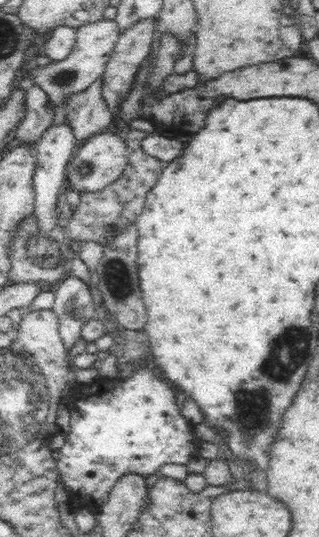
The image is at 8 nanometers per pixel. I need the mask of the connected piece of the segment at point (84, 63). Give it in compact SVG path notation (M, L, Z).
M105 19L75 28L75 32L76 43L65 60L52 61L48 65L38 66L27 73L27 77L33 78L34 85L40 86L48 94L52 108L60 103L66 105L66 101L72 94L84 91L103 75L110 54L121 34L116 20Z

